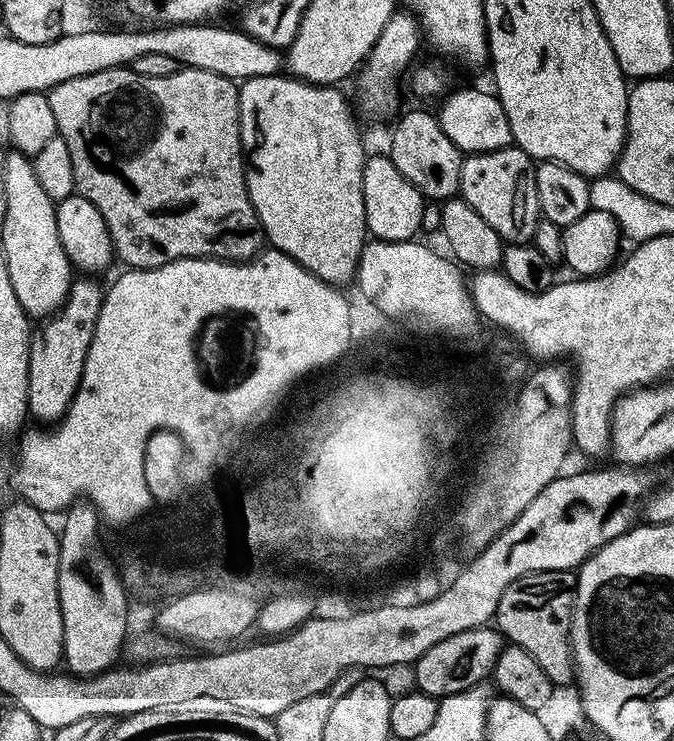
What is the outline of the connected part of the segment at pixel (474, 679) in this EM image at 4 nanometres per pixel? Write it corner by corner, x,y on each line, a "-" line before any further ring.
485,626
474,630
462,630
462,634
454,634
450,638
442,638
426,654
422,654
415,662
415,687
427,694
443,698
465,692
468,688
483,685
491,677
494,666
498,662
498,654
506,646
506,641
495,627

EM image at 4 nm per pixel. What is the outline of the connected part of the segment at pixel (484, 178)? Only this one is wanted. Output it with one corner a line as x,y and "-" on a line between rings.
515,146
465,155
459,195
474,206
474,210
494,226
500,239
509,245
527,245
542,219
536,189
536,164
532,157

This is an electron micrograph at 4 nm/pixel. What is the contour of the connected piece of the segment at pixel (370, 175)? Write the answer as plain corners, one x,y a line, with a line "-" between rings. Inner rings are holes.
387,154
369,155
364,162
362,174
362,194
366,206
366,226
375,239
389,240
395,244
399,240
413,239
420,232
422,214
426,205
425,197
406,178
402,178
402,170
394,166

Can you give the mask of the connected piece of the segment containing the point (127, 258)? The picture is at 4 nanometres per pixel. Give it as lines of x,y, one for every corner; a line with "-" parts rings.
181,66
176,73
162,78
150,78
146,74
133,72
131,67
111,68
98,74
86,74
82,78
70,78
70,82
58,82
46,94
51,113
57,123
56,135
66,142
66,150
70,150
70,163
74,166
74,186
82,198
89,199
102,214
115,259
121,260
124,266
133,268
157,268
166,266
175,260
226,260
243,262
251,260
265,247
264,228
260,224
258,214
248,197
244,162
244,147
240,145
240,115
238,102
240,90
237,81
226,78
222,74
214,74
210,70
185,68

